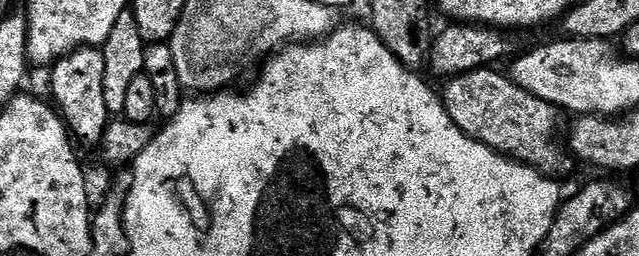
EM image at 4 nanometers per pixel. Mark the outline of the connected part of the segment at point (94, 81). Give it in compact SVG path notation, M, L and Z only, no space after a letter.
M101 48L75 49L68 56L58 58L49 73L50 89L54 92L52 101L66 122L66 128L79 142L82 140L86 145L97 146L112 120L108 103L104 103L104 55Z

